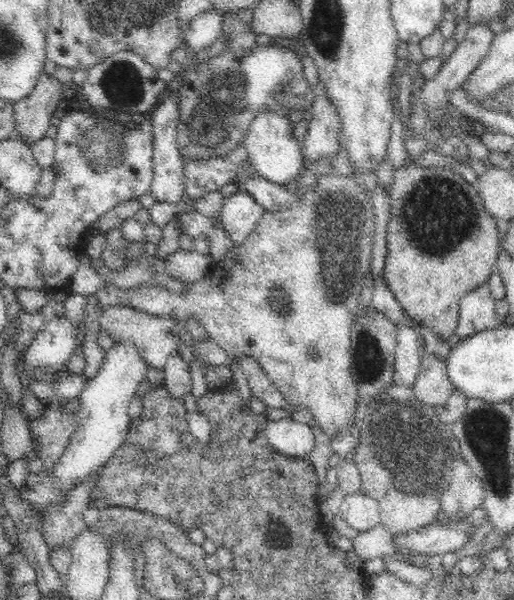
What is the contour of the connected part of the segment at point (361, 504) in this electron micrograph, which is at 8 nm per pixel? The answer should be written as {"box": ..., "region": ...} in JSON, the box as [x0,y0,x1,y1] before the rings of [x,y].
{"box":[340,492,381,533],"region":[[[359,492],[343,498],[340,517],[359,533],[375,529],[381,524],[378,501]]]}

